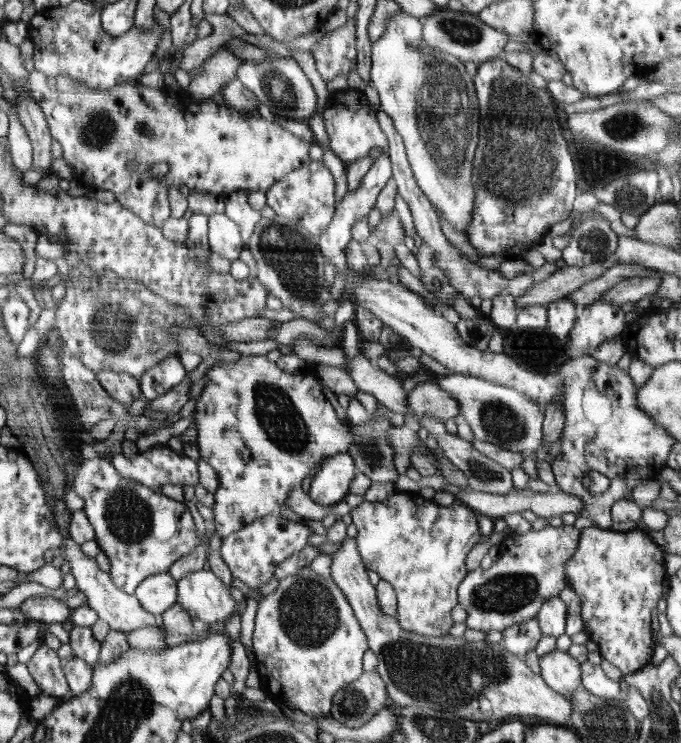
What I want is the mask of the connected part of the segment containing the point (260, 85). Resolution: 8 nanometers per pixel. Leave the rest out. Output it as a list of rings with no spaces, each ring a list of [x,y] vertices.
[[[278,57],[269,63],[261,64],[247,62],[244,68],[240,68],[240,78],[254,91],[257,100],[268,106],[270,112],[276,117],[302,123],[315,115],[318,102],[316,90],[298,62],[292,58]]]

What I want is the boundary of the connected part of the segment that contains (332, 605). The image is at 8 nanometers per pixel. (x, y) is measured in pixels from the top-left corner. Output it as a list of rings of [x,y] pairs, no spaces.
[[[309,566],[279,581],[277,590],[260,600],[252,644],[261,688],[267,697],[279,705],[292,704],[310,718],[335,717],[333,704],[336,692],[361,678],[362,656],[368,650],[362,624],[343,590],[331,577],[320,576]]]

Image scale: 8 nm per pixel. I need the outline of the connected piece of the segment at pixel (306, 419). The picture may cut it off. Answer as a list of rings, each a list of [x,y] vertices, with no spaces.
[[[266,354],[260,356],[237,355],[233,360],[222,360],[208,368],[198,387],[202,390],[192,412],[192,422],[198,427],[196,445],[200,457],[217,473],[219,488],[214,493],[215,534],[224,539],[245,527],[279,512],[288,491],[300,483],[310,471],[326,458],[348,452],[354,434],[350,434],[349,420],[338,420],[330,402],[324,400],[324,392],[318,383],[320,377],[314,370],[290,374],[271,362]]]

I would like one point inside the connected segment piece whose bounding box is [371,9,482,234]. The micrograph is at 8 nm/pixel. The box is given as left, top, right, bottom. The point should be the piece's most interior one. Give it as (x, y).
(433, 102)

